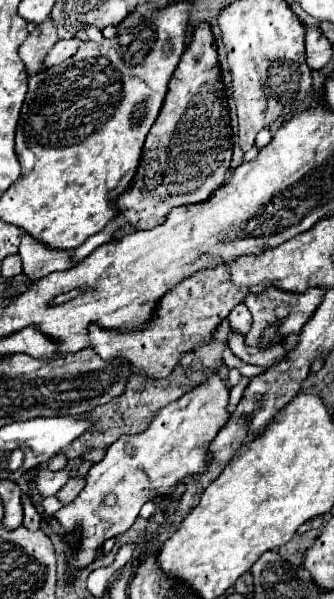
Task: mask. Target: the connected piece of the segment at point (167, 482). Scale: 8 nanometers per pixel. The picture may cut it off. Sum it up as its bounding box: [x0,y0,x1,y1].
[54,371,232,567]

